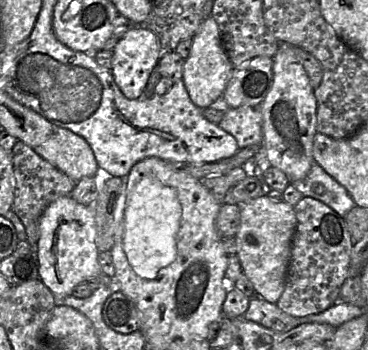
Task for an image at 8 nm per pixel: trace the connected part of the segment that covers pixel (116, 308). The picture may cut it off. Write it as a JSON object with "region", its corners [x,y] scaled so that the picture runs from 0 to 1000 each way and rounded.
{"region":[[[334,834],[304,837],[277,883],[280,914],[302,940],[332,954],[383,943],[383,900],[361,860]]]}

